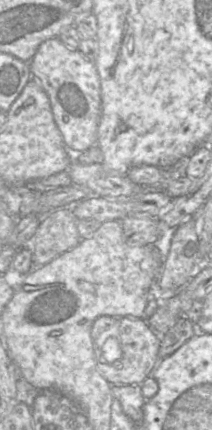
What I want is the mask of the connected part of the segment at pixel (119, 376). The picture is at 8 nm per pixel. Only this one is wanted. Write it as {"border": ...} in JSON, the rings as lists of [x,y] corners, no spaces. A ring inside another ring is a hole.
{"border":[[[117,317],[117,321],[94,340],[95,356],[99,373],[111,384],[142,385],[144,380],[153,376],[153,370],[160,361],[158,355],[161,336],[154,333],[148,321],[143,318]],[[107,338],[116,338],[121,349],[121,356],[116,361],[107,361],[100,353],[100,348]]]}

